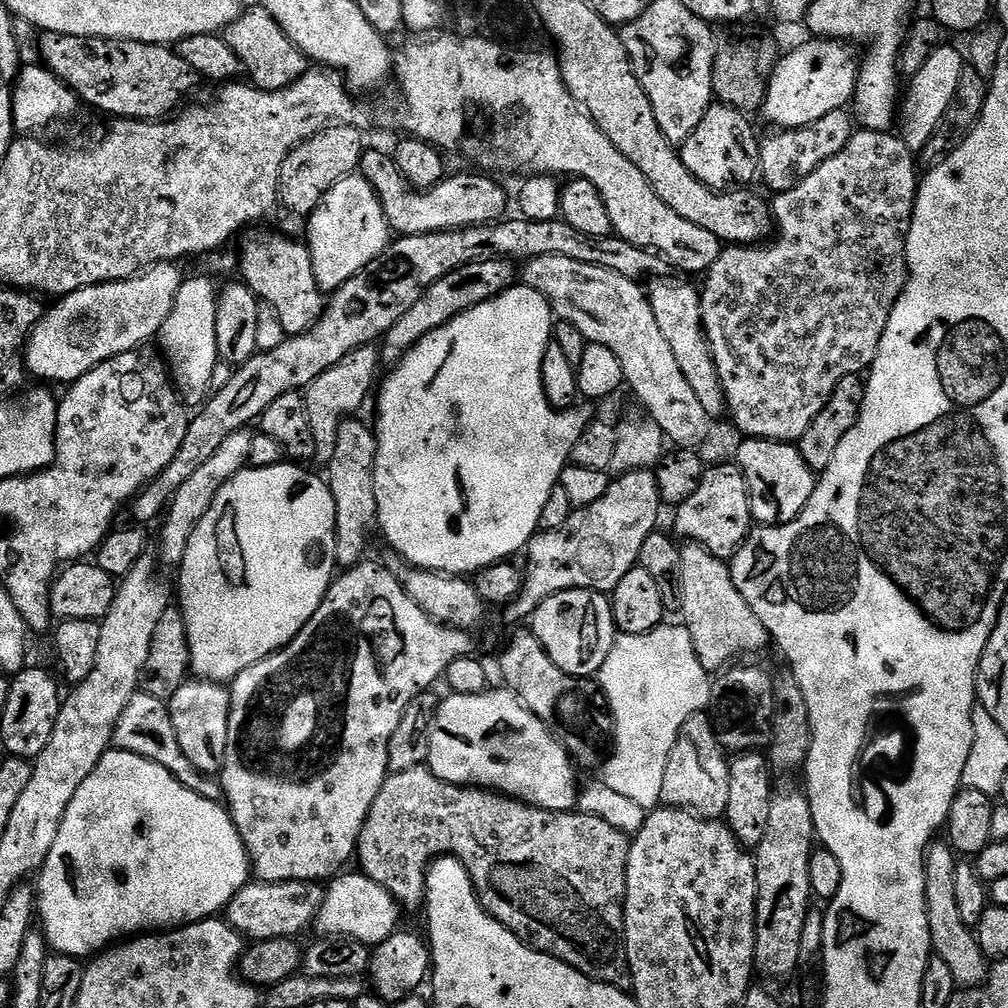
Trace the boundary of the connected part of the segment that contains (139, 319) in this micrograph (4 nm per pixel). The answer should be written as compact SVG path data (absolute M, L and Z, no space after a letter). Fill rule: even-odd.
M176 262L153 264L139 273L138 278L95 284L59 297L28 337L23 351L27 371L68 386L102 362L118 354L137 351L149 343L151 336L152 339L159 337L162 322L170 318L174 298L186 279L180 268Z

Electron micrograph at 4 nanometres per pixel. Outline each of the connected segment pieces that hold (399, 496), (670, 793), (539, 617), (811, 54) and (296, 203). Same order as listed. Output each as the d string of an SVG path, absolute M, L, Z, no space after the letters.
M513 286L502 294L466 310L456 316L446 326L426 334L400 358L399 364L391 369L388 377L383 377L379 385L380 397L376 400L376 465L374 466L374 498L378 502L376 518L379 531L384 531L388 544L395 555L415 568L425 568L431 572L442 572L446 576L471 577L486 566L497 564L499 560L515 557L519 550L527 549L529 540L540 528L542 510L550 499L550 494L560 483L560 475L572 459L574 442L582 438L588 428L590 417L580 412L579 407L561 410L552 407L542 386L542 358L546 346L553 343L554 313L548 299L538 290L527 286Z
M696 712L688 719L686 726L682 726L674 742L674 750L670 750L670 758L666 762L666 778L662 778L663 803L670 808L694 812L705 820L723 817L726 802L730 798L728 765L729 761L724 747L720 745L720 738L716 735L711 715Z
M571 588L546 598L530 617L530 631L542 642L546 654L566 674L595 677L606 654L614 646L618 629L612 617L612 601L603 592L591 592L585 588Z
M808 38L805 44L797 46L793 52L779 57L776 68L768 83L768 93L764 99L762 116L777 129L805 128L818 118L826 118L839 108L847 109L856 94L856 79L860 73L857 49L842 40Z
M334 124L302 142L302 146L298 146L288 155L286 162L282 162L279 203L285 204L294 215L307 218L334 185L359 169L360 159L366 150L364 135L354 124Z

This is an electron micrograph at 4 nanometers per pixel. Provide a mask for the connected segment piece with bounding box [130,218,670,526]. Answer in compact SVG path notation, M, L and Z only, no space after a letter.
M505 218L495 224L476 224L472 228L459 228L453 232L431 232L393 239L380 257L367 264L361 272L354 274L354 278L350 278L342 287L331 293L324 313L320 315L320 321L310 331L303 332L300 336L288 336L282 342L282 346L277 346L274 350L257 352L245 364L239 365L233 371L236 373L232 377L224 380L222 390L209 395L199 411L189 419L186 438L178 454L174 454L174 462L170 462L170 466L166 466L166 470L162 470L162 474L152 479L131 501L130 509L132 508L132 516L136 519L133 521L140 526L148 526L151 520L159 521L162 513L172 503L174 494L178 494L178 486L182 486L182 482L187 482L218 450L218 446L222 446L222 442L230 438L230 434L255 425L261 414L270 406L270 402L282 398L282 394L307 390L319 376L330 370L330 366L334 366L334 362L342 362L346 354L367 344L375 345L383 341L390 326L394 326L394 322L398 322L398 318L402 318L402 314L406 314L406 310L410 310L410 306L414 306L414 302L418 302L418 298L426 294L431 284L462 266L473 264L476 260L509 259L513 262L527 262L539 256L561 256L574 258L574 262L586 262L586 266L602 266L606 270L614 270L614 274L622 274L622 278L630 278L637 282L643 281L643 276L664 278L669 275L670 265L663 256L657 252L649 252L646 248L634 246L615 234L602 238L587 236L574 230L574 226L570 226L563 218L552 221L515 219Z

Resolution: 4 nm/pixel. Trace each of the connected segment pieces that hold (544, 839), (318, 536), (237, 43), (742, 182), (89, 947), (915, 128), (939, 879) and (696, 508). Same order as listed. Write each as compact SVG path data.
M421 766L414 770L402 770L393 772L384 779L382 790L378 790L378 798L374 798L374 806L370 806L370 814L360 831L360 841L356 843L355 859L360 860L359 871L369 876L378 886L382 886L390 893L400 905L401 909L419 909L424 902L424 880L428 877L428 867L439 856L455 856L466 866L466 870L472 879L472 885L476 888L476 895L480 897L484 909L502 926L516 935L523 944L538 952L545 952L564 964L569 964L574 970L578 970L583 976L589 976L599 984L619 985L620 979L628 976L628 955L624 949L624 899L626 898L626 866L628 865L628 849L630 847L629 833L610 826L597 816L587 816L586 813L573 810L571 812L548 812L545 808L534 808L530 804L523 804L520 800L514 800L511 796L497 794L491 790L485 790L475 786L461 786L459 784L447 784L433 774L431 768Z
M285 462L278 466L269 468L247 467L243 472L230 478L222 490L218 490L218 498L206 510L202 522L194 530L190 542L186 546L184 560L178 567L180 573L180 592L178 588L178 607L184 616L186 630L188 631L188 641L190 642L190 658L192 659L191 671L201 680L210 680L213 684L227 685L235 680L236 675L250 666L254 666L259 660L264 660L268 656L273 656L275 652L286 647L288 643L314 618L314 610L322 602L322 598L328 593L334 577L338 572L336 563L336 507L334 498L328 489L327 479L323 475L315 476L312 472L307 472L307 467L296 462Z
M245 7L241 16L230 22L230 26L224 29L222 35L226 46L230 46L234 54L238 54L241 69L246 73L247 79L262 90L282 90L298 82L298 78L302 78L304 71L310 67L310 61L302 49L290 42L282 26L274 22L270 10L265 8Z
M713 102L706 110L702 122L698 122L698 130L694 130L694 134L690 134L690 138L686 138L686 142L679 145L678 151L686 170L690 170L694 178L698 178L715 192L731 192L738 188L748 188L751 180L755 181L760 175L760 145L762 143L761 137L759 135L756 137L756 132L748 120L751 119L738 109Z
M109 750L104 753L98 766L94 766L90 778L86 778L86 782L78 786L78 794L74 794L66 814L62 817L62 826L58 826L58 838L54 838L54 846L50 846L50 854L38 873L38 879L38 920L39 923L44 923L42 931L48 939L49 949L61 956L92 958L125 938L132 938L137 934L152 934L157 930L175 930L185 924L196 924L199 920L207 920L223 913L234 894L238 894L238 890L242 890L242 886L249 883L250 861L246 846L227 807L221 806L215 800L207 800L194 794L194 790L182 786L182 782L178 782L178 778L174 778L170 770L138 754Z
M941 46L926 58L926 66L918 70L918 74L910 77L902 103L898 108L898 135L906 142L906 146L914 154L923 153L926 142L938 130L950 102L954 98L954 90L958 90L958 78L962 78L962 70L966 66L966 56L956 48Z
M933 843L926 853L926 902L928 903L928 921L930 922L930 938L933 953L942 958L942 962L950 965L954 974L954 982L961 989L975 988L984 983L989 961L980 944L976 941L973 929L962 922L962 914L958 914L958 901L954 899L954 874L958 860L947 843Z
M732 462L720 464L717 468L705 467L696 492L682 502L674 514L677 532L675 535L681 541L702 544L706 550L710 550L710 554L725 562L731 561L754 527L748 483L742 470Z

